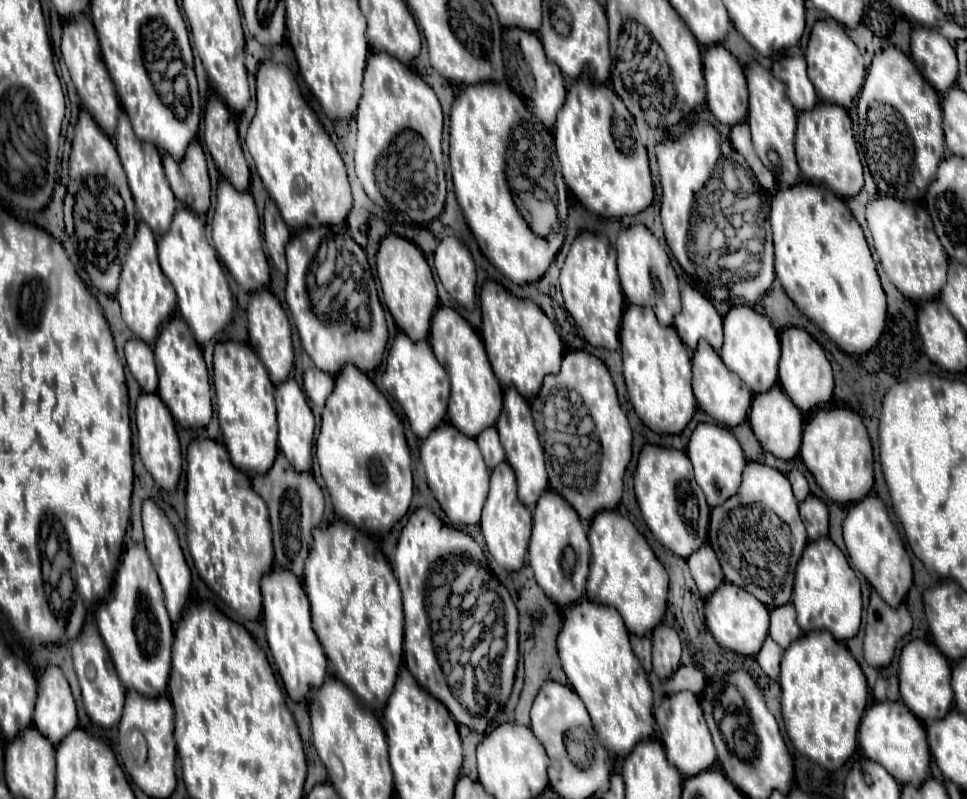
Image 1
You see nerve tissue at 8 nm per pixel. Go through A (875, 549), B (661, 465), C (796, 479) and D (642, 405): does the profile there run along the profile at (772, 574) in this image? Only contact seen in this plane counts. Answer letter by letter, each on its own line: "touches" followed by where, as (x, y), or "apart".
A: apart
B: touches (708, 525)
C: touches (792, 489)
D: apart

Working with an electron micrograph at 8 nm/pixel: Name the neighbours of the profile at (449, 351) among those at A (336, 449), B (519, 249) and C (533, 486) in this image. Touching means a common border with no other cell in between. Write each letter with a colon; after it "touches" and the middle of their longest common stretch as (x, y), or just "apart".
A: apart
B: apart
C: touches (501, 407)

